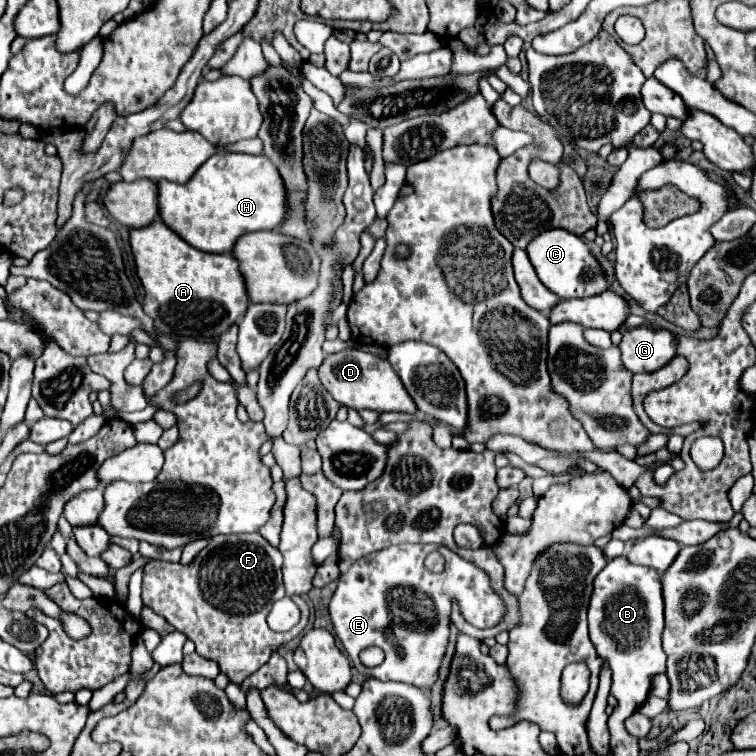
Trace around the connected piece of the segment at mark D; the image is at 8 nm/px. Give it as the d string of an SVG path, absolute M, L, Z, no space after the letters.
M354 348L326 356L320 366L320 380L324 388L334 396L334 400L354 410L368 408L376 412L408 412L408 414L418 412L414 400L406 392L402 380L398 378L390 362L372 354L358 352Z

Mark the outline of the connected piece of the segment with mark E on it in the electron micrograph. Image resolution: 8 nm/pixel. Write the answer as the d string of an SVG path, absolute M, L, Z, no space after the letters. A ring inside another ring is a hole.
M398 544L364 556L340 576L330 600L330 618L360 674L428 688L436 680L448 644L452 602L458 602L462 616L480 629L497 625L506 614L506 604L494 592L490 576L476 564L460 558L442 544ZM432 550L442 552L446 558L446 568L440 574L428 572L424 566L424 558ZM366 646L384 650L386 658L380 666L366 668L360 662L358 652Z

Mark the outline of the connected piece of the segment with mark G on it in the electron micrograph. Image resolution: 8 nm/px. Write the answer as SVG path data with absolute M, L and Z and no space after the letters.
M640 326L624 332L620 350L622 362L630 372L656 372L676 356L678 336L664 328L652 330Z

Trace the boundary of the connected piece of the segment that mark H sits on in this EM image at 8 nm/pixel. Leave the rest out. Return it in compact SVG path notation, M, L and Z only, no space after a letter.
M218 150L186 184L160 180L162 220L188 244L212 252L232 252L236 240L248 232L280 228L288 218L288 196L278 168L266 156Z

